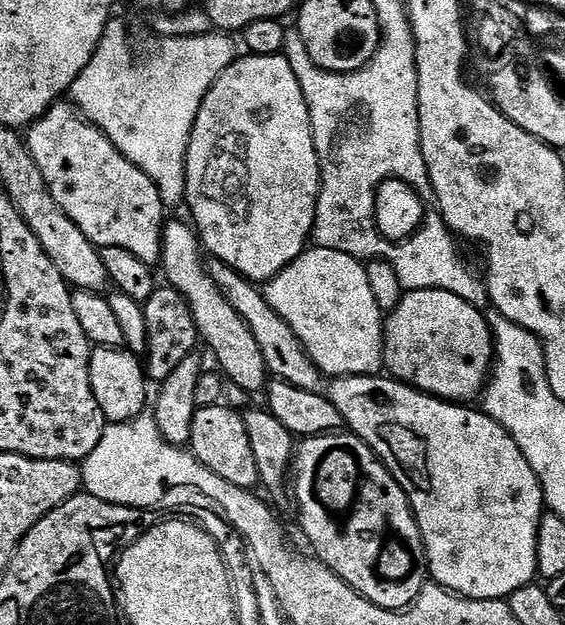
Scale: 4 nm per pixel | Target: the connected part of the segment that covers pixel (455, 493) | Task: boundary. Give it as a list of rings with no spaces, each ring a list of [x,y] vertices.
[[[211,258],[208,266],[212,281],[216,281],[220,293],[228,297],[228,305],[232,305],[232,309],[244,317],[248,329],[252,329],[252,337],[256,337],[256,345],[260,345],[267,372],[275,380],[291,383],[296,389],[326,394],[332,405],[340,409],[343,424],[374,450],[404,489],[422,534],[428,575],[433,582],[463,599],[503,601],[509,600],[516,589],[524,589],[535,582],[538,575],[536,537],[544,514],[541,482],[516,441],[499,423],[485,410],[473,411],[473,406],[437,399],[393,377],[381,379],[378,375],[355,373],[340,375],[328,382],[327,376],[302,348],[300,337],[292,333],[292,325],[288,325],[288,321],[284,321],[284,317],[280,317],[280,313],[268,305],[261,286],[251,283],[239,271],[233,271],[227,263],[221,263],[218,259]]]

